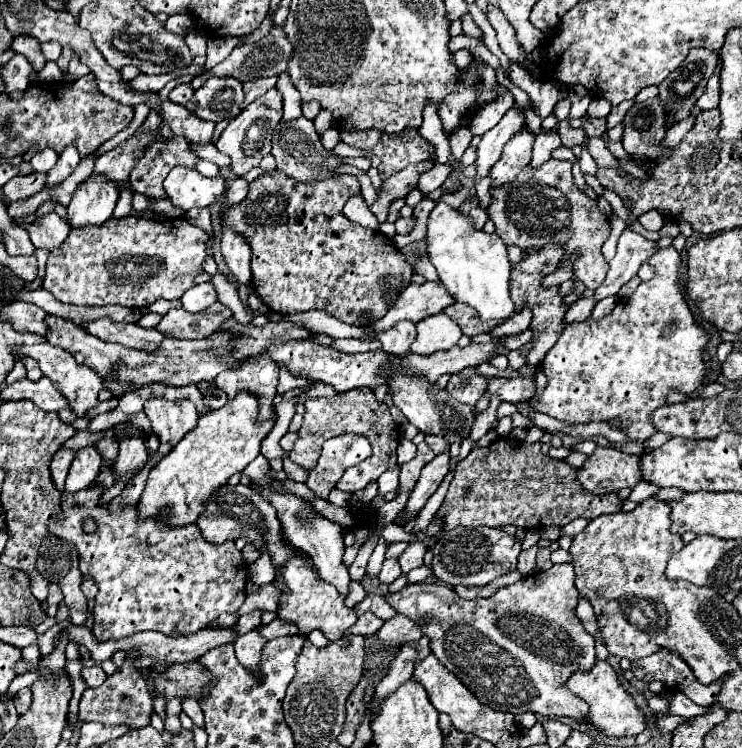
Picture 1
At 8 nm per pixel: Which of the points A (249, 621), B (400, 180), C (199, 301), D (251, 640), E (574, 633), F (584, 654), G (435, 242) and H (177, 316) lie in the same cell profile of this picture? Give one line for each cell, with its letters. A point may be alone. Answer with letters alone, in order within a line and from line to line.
A
B
C
D
E F
G
H

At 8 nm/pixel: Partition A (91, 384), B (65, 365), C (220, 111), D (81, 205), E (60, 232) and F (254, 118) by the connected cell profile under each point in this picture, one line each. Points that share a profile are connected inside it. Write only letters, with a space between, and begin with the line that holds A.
A B
C
D
E
F

